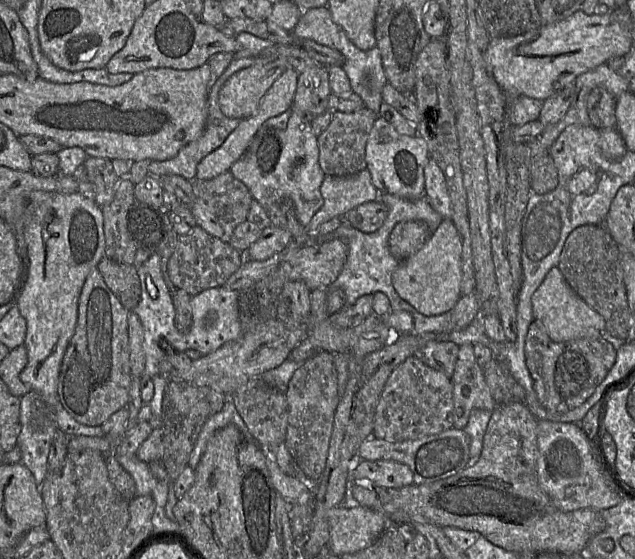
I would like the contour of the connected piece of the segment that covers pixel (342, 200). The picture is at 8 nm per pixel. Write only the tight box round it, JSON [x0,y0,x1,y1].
[304,169,379,235]

